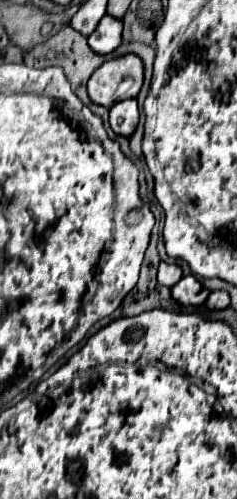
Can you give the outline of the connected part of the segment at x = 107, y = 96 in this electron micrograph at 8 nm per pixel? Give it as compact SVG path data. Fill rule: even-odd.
M124 54L112 60L106 60L102 66L94 70L88 80L88 94L94 104L102 104L110 108L118 100L136 98L144 80L144 66L136 54ZM124 76L132 76L132 86L126 94L118 94L118 84Z

